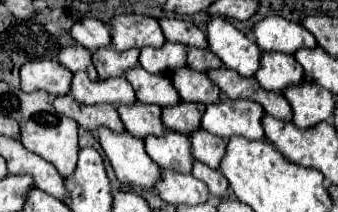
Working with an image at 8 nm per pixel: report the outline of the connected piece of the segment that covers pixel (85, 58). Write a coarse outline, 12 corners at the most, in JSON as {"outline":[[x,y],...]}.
{"outline":[[80,44],[62,48],[58,62],[72,72],[98,76],[92,54]]}

